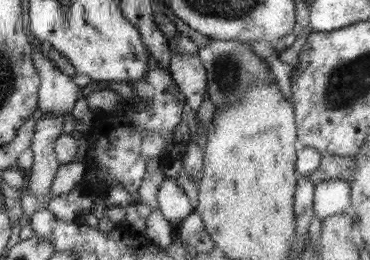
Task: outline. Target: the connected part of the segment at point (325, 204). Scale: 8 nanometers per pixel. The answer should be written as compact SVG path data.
M331 179L315 185L315 215L321 221L329 216L349 213L350 206L349 181Z

